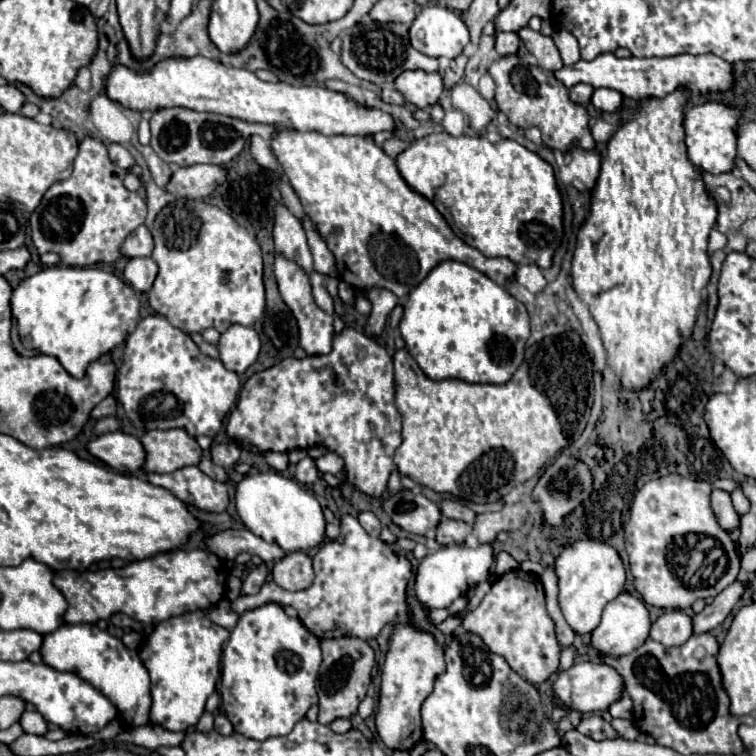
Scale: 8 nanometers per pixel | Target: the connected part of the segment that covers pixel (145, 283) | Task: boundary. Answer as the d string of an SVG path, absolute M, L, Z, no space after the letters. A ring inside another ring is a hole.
M134 257L124 269L124 279L136 291L148 291L158 275L158 265L152 257Z

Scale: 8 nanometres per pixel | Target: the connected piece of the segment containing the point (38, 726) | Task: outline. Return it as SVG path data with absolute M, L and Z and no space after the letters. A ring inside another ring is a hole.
M38 711L22 713L20 725L22 725L24 733L32 733L32 735L46 735L48 733L48 723L46 723L46 719Z

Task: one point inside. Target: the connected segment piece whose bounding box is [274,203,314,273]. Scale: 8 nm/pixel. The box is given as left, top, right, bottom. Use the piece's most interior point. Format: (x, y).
(289, 238)

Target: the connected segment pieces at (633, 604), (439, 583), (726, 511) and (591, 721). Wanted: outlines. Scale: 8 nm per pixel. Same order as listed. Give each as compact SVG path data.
M624 591L604 607L602 621L592 631L592 645L600 653L606 653L606 655L626 655L626 653L632 653L636 647L640 647L648 639L650 627L652 627L652 621L650 621L650 613L648 613L644 601L640 597Z
M458 543L452 547L444 547L436 553L426 555L416 569L416 597L430 609L448 607L456 597L486 581L490 575L490 567L494 563L494 551L490 543L480 543L478 547L468 547L466 543Z
M714 489L712 491L712 509L714 509L714 515L716 515L718 523L726 531L734 531L740 525L740 517L734 511L732 501L730 501L730 495L726 491L720 491L720 489Z
M592 715L592 717L584 717L582 723L576 727L576 731L580 731L582 735L588 735L596 741L604 741L604 739L618 739L620 735L614 731L614 727L610 723L606 723L600 715Z

